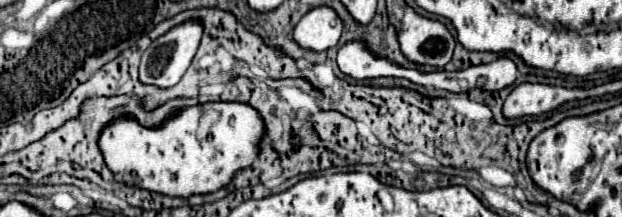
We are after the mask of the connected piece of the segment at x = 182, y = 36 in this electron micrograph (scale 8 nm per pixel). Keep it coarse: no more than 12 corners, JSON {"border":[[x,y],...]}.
{"border":[[184,20],[142,54],[140,80],[174,86],[188,70],[204,24]]}

